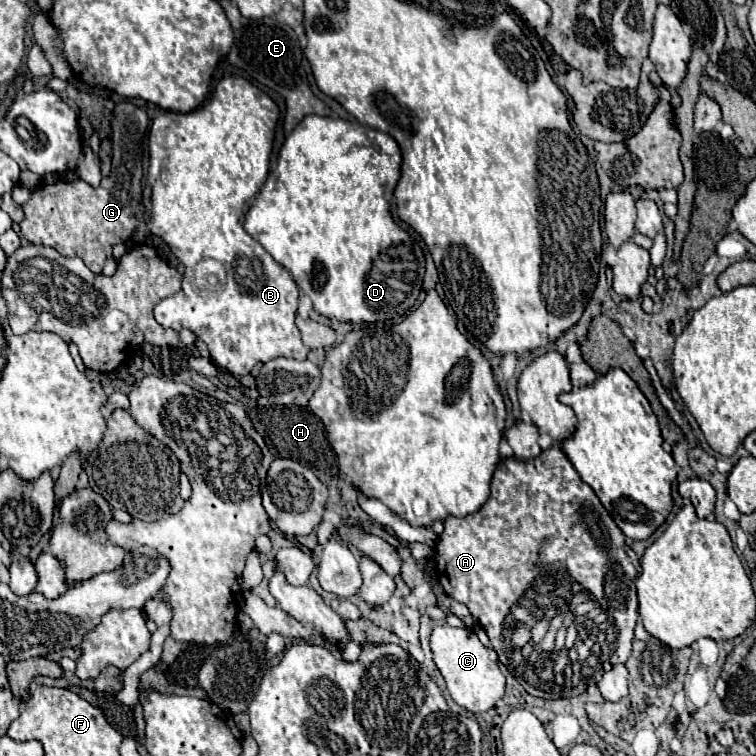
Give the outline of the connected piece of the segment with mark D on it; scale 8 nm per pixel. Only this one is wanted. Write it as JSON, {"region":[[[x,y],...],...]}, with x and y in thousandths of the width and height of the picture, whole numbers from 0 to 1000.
{"region":[[[406,152],[377,184],[366,221],[335,261],[324,306],[377,353],[422,417],[459,427],[533,419],[552,398],[562,340],[515,282],[530,200],[507,173]]]}

